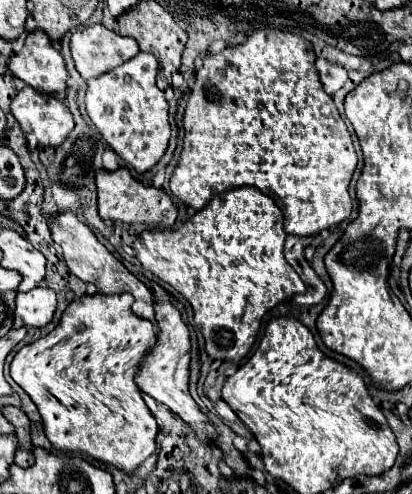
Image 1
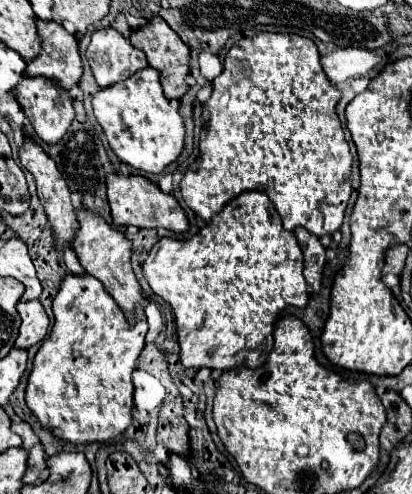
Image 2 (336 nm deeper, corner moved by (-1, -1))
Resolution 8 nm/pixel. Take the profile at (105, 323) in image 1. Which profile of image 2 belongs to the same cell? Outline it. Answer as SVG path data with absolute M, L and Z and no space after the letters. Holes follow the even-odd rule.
M67 275L61 283L57 299L53 301L55 325L51 335L39 347L33 369L29 375L25 401L27 407L35 413L39 423L51 431L55 437L71 441L71 443L103 443L119 437L131 425L131 409L133 409L133 381L131 373L135 371L135 363L139 359L141 349L145 347L147 321L143 307L135 307L135 325L129 325L121 307L115 299L105 291L103 283L99 283L93 275Z

